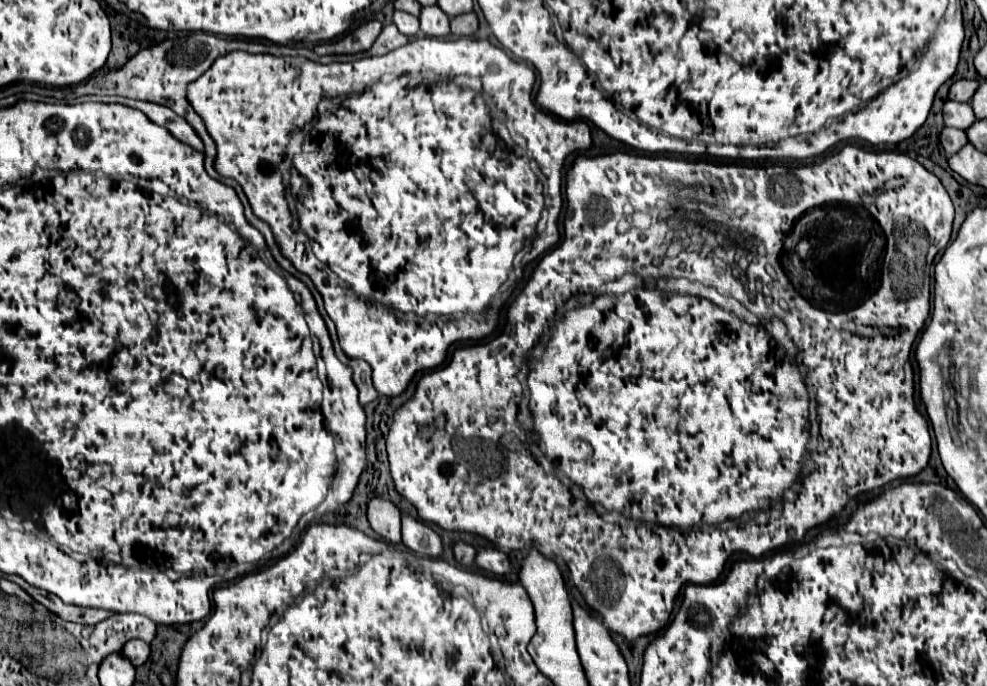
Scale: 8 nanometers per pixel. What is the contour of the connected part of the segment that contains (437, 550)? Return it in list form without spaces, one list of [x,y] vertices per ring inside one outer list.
[[[403,516],[401,534],[403,534],[403,544],[413,552],[417,552],[419,556],[437,558],[443,552],[441,538],[423,520],[417,520],[413,516]]]

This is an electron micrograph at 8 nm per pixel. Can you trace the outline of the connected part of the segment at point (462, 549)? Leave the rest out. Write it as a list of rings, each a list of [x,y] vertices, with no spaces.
[[[455,542],[453,552],[455,552],[455,560],[463,566],[471,566],[475,560],[475,548],[467,542]]]

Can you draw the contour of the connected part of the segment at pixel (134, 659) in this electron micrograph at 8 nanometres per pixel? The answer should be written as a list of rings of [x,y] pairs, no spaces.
[[[131,640],[121,652],[133,666],[141,666],[149,658],[149,644],[143,640]]]

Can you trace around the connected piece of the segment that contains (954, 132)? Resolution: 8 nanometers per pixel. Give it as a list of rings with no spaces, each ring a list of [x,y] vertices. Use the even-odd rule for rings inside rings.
[[[943,128],[939,138],[941,138],[941,144],[947,154],[955,154],[967,144],[967,134],[957,128]]]

